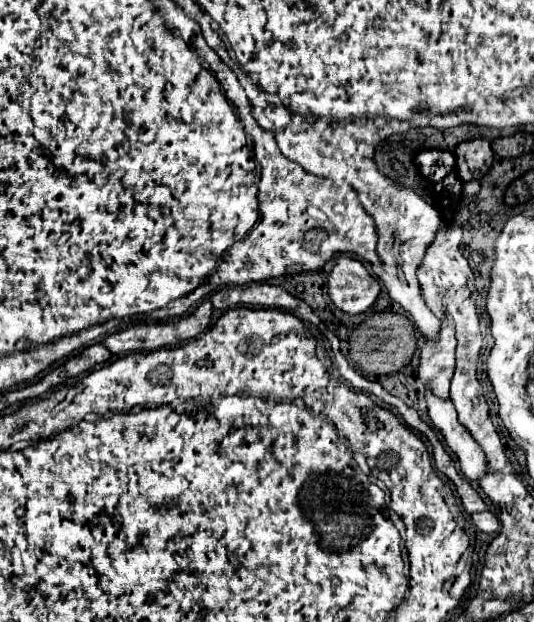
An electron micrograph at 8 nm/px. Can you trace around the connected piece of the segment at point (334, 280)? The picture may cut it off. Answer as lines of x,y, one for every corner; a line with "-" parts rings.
341,256
327,278
331,302
347,314
361,314
379,296
379,282
367,272
363,262

